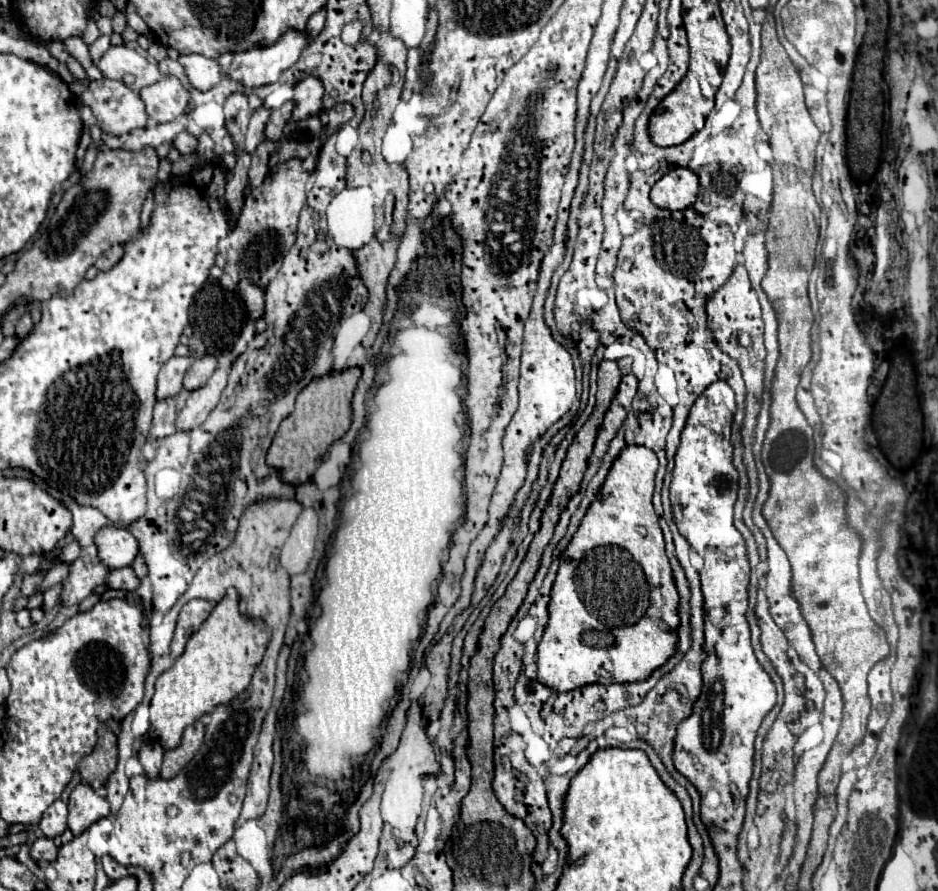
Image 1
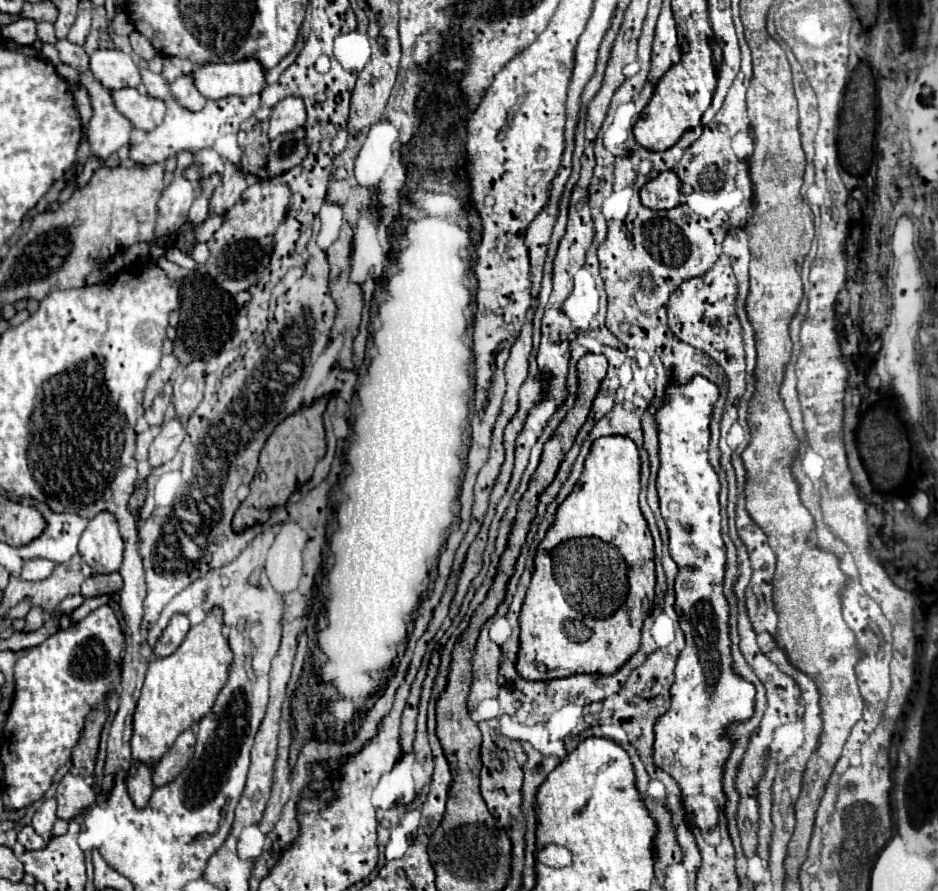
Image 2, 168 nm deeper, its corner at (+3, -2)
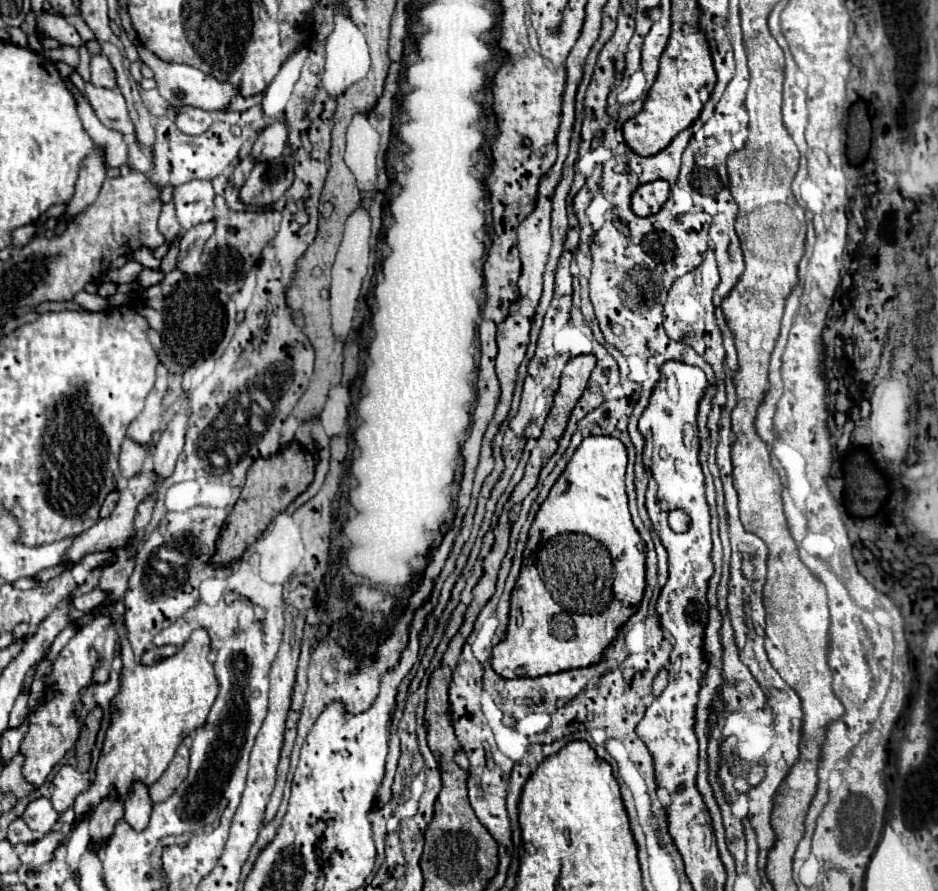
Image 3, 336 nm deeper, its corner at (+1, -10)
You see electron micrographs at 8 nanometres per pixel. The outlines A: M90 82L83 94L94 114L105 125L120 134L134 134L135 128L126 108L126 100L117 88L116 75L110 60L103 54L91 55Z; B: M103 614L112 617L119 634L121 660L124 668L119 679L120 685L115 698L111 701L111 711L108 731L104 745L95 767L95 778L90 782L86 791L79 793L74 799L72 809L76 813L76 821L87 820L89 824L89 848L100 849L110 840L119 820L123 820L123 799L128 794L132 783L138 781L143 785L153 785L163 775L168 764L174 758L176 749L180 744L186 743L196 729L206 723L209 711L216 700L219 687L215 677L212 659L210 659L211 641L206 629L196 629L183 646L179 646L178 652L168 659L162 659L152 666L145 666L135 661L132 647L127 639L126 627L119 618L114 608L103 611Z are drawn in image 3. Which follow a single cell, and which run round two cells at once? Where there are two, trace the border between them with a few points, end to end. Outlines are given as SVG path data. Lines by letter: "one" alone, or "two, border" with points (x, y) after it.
A: two, border (90, 82), (95, 86), (116, 88)
B: two, border (122, 800), (116, 797), (102, 800), (87, 820)

